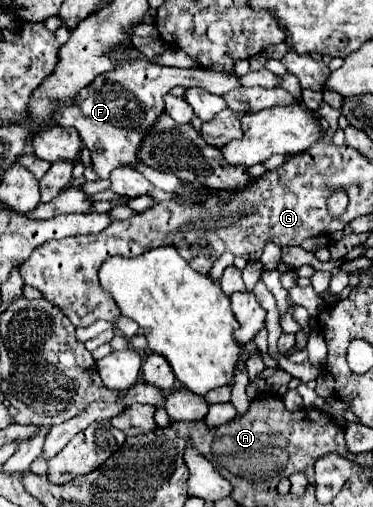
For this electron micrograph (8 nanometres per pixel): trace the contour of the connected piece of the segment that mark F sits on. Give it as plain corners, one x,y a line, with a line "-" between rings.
147,60
121,62
117,64
113,72
105,72
97,76
97,80
93,80
89,88
83,88
71,104
59,106
53,112
53,120
59,126
65,126
65,128
71,126
79,132
83,146
91,152
95,172
101,178
109,178
113,168
139,162
137,152
139,152
141,140
145,138
147,130
165,110
163,96
173,86
199,86
203,90
209,90
211,94
223,96
225,92
239,88
241,84
235,78
235,74
209,72
205,68
201,70
169,68
169,66
159,66

